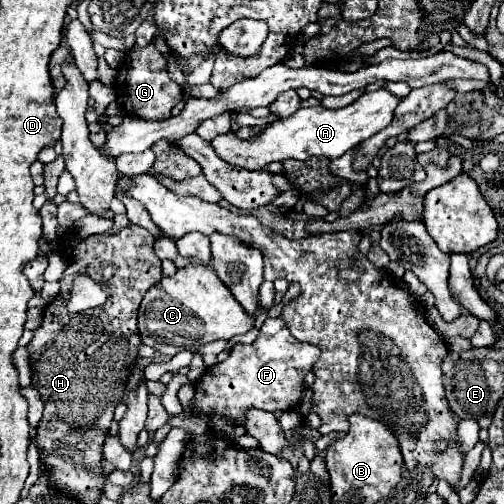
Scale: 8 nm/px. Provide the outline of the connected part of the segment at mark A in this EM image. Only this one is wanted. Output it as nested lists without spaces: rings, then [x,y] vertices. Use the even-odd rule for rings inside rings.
[[[377,89],[373,93],[363,93],[351,105],[341,109],[325,109],[323,105],[311,109],[299,109],[291,117],[277,119],[275,123],[267,125],[267,129],[259,137],[241,141],[235,133],[229,131],[221,137],[215,137],[211,145],[223,161],[245,169],[261,169],[271,161],[285,161],[285,159],[297,159],[297,161],[305,161],[309,157],[335,159],[347,153],[349,149],[357,147],[365,139],[373,137],[381,129],[385,129],[393,121],[399,103],[401,97],[389,93],[387,89]]]

